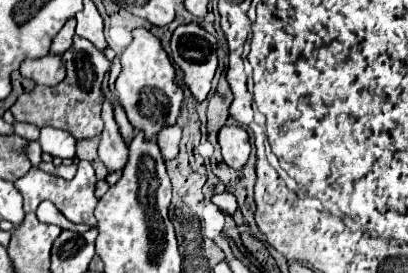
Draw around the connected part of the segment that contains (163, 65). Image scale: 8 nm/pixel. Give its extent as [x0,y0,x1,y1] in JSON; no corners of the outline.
[115,28,183,138]

